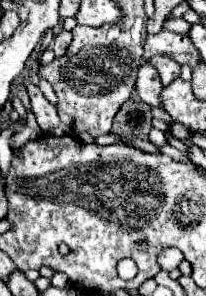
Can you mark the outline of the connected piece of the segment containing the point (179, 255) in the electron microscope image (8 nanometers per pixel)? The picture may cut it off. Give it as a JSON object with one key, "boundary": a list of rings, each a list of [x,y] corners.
{"boundary":[[[167,248],[167,250],[163,250],[159,254],[159,264],[161,264],[161,268],[165,272],[175,270],[181,264],[181,260],[183,260],[183,252],[181,250],[175,250],[175,248]]]}

